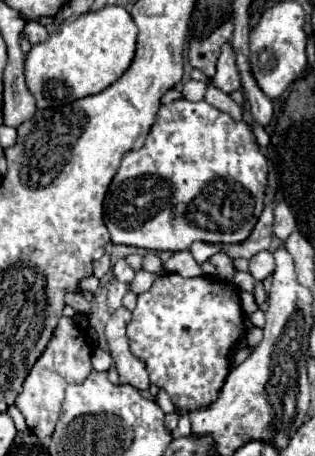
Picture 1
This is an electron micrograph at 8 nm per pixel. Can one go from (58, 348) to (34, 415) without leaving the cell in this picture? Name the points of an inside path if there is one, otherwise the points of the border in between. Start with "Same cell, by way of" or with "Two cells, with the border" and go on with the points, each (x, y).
Same cell, by way of (48, 353), (37, 383), (37, 399)

